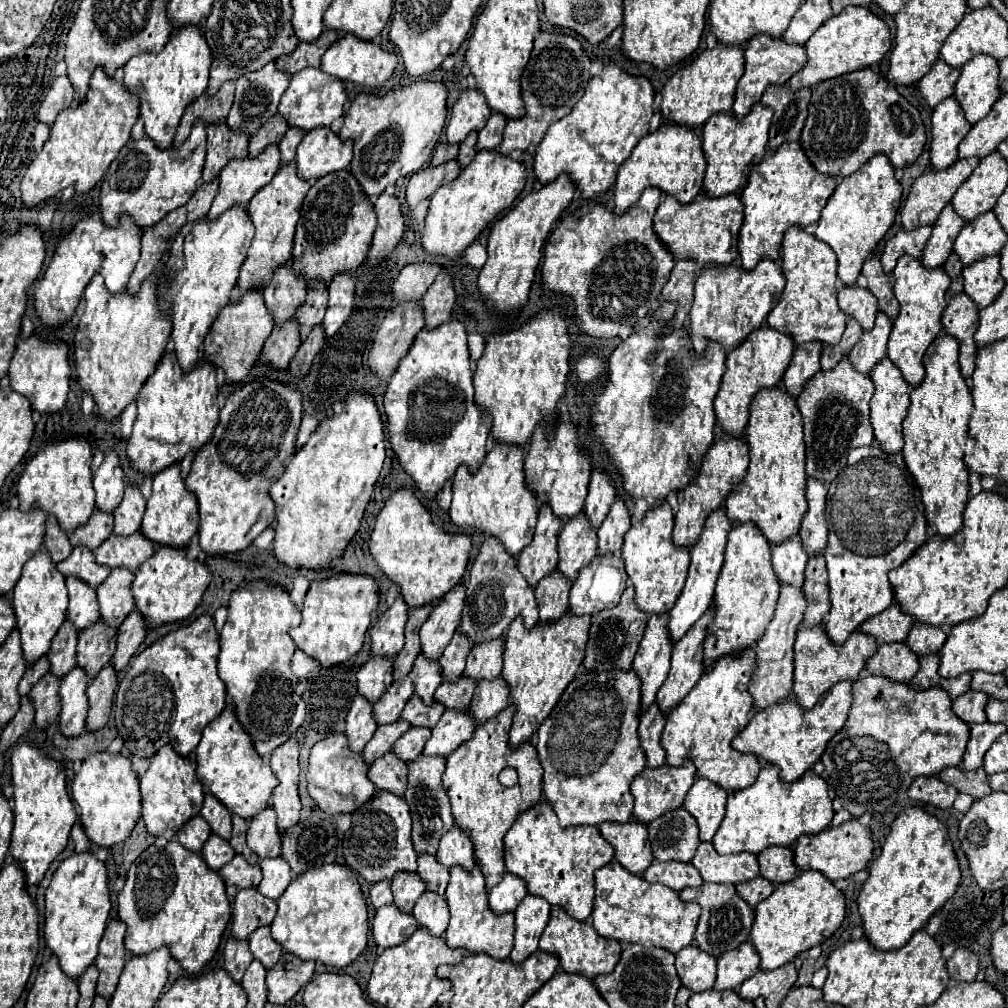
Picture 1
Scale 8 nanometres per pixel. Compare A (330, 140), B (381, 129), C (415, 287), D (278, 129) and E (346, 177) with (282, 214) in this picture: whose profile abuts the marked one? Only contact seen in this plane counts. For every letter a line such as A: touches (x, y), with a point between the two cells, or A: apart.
A: touches (298, 172)
B: apart
C: apart
D: apart
E: touches (298, 220)

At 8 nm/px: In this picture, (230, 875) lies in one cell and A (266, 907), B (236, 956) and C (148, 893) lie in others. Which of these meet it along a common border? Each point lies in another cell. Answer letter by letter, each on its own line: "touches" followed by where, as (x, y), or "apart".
A: touches (247, 886)
B: apart
C: touches (222, 877)

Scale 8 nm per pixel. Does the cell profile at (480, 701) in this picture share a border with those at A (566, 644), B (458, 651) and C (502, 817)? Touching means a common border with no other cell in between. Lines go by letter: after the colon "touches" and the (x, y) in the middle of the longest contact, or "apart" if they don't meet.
A: touches (508, 687)
B: apart
C: touches (493, 716)

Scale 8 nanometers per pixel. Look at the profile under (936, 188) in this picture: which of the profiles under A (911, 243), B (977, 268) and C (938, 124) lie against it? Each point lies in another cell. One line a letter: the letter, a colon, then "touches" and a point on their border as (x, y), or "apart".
A: touches (917, 227)
B: apart
C: touches (944, 168)

